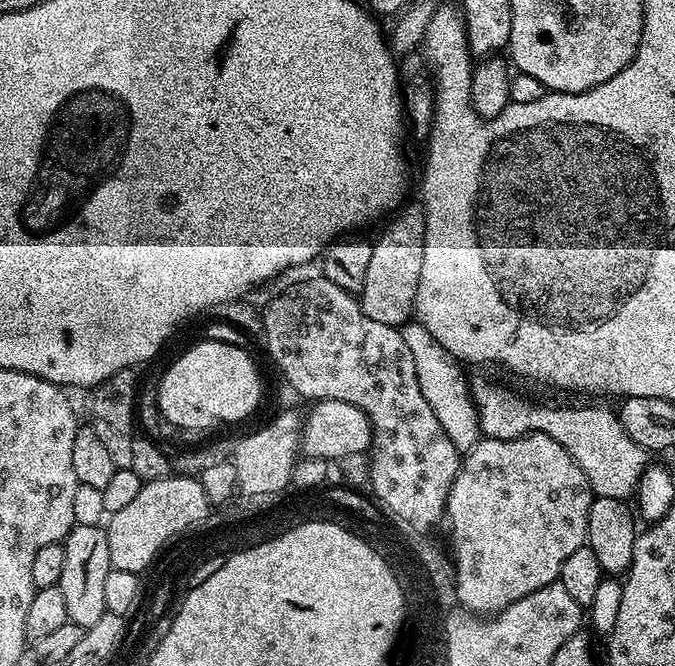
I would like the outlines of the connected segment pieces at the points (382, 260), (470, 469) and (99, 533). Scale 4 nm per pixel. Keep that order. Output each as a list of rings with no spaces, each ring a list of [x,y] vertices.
[[[419,203],[407,204],[403,205],[404,212],[397,211],[385,226],[384,233],[374,240],[370,267],[366,269],[366,283],[358,294],[364,313],[374,318],[374,322],[386,322],[386,326],[391,328],[400,328],[413,319],[418,282],[422,278],[424,213]]]
[[[531,432],[529,436],[513,440],[481,439],[480,443],[473,446],[461,459],[460,469],[454,478],[454,486],[450,486],[446,513],[446,524],[452,527],[452,550],[450,549],[450,552],[454,557],[455,599],[458,601],[459,607],[477,614],[495,614],[506,606],[518,602],[518,598],[526,598],[526,594],[534,594],[534,590],[542,590],[542,586],[557,583],[562,570],[562,562],[566,562],[566,558],[570,558],[570,554],[574,554],[574,550],[585,547],[588,538],[588,515],[593,499],[594,493],[588,484],[586,474],[582,474],[582,470],[576,465],[574,458],[570,458],[570,454],[566,454],[566,450],[562,450],[562,446],[558,446],[558,442],[554,442],[554,438],[550,438],[546,434]]]
[[[77,522],[72,525],[63,541],[66,558],[62,561],[62,578],[60,589],[66,601],[66,614],[69,621],[79,628],[94,626],[98,618],[106,612],[106,574],[110,574],[110,542],[108,533],[96,524]]]

